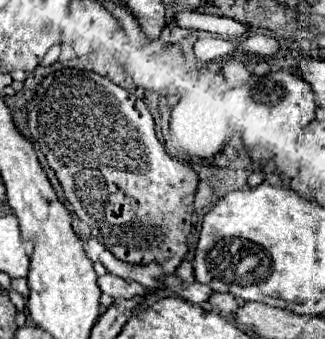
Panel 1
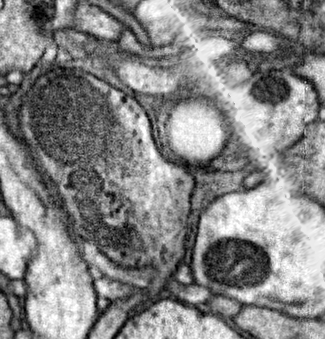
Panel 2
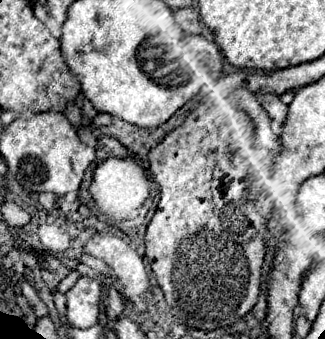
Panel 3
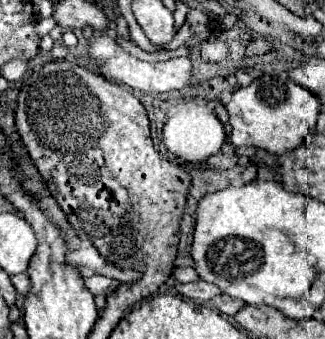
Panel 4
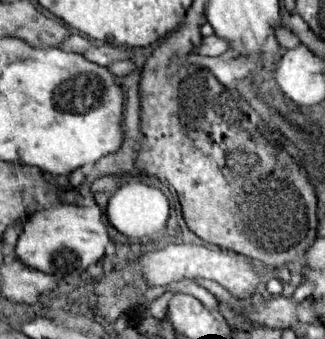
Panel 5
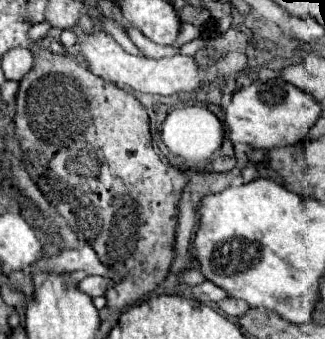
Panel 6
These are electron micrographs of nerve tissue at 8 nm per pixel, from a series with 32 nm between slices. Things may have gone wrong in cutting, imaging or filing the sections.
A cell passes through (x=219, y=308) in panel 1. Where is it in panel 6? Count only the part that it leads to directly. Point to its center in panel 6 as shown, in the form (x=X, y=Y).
(x=237, y=308)

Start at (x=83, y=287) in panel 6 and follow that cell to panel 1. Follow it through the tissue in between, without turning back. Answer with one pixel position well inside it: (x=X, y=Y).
(x=117, y=288)

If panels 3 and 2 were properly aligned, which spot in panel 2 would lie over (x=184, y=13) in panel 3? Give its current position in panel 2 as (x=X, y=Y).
(x=235, y=310)

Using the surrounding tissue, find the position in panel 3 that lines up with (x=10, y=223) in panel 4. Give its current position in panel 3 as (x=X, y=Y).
(x=310, y=214)

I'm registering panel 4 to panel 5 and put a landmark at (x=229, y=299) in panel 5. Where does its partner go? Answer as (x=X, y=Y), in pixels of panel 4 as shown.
(x=115, y=32)

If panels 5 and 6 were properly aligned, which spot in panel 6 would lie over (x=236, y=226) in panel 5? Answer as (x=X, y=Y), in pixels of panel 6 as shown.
(x=98, y=103)

